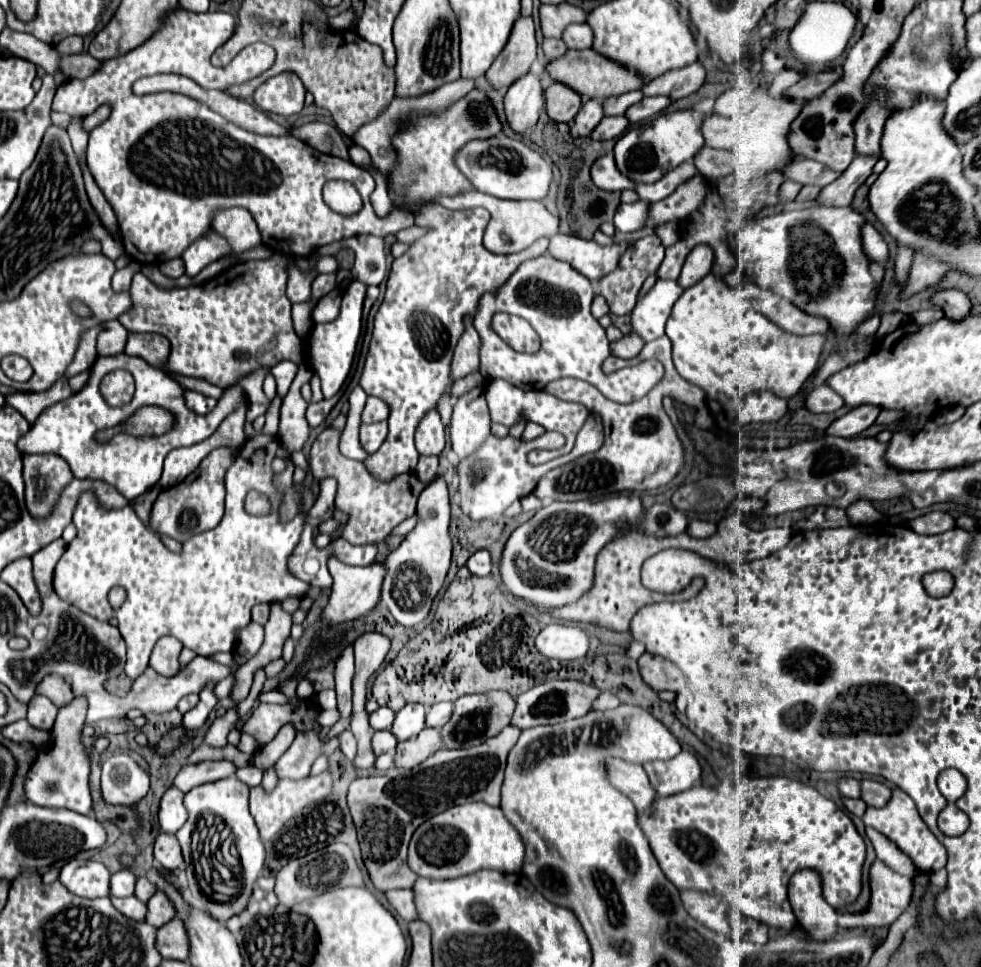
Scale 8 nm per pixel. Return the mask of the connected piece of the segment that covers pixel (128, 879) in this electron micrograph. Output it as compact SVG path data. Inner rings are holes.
M123 868L123 870L115 872L111 876L113 896L131 896L131 894L135 894L135 882L137 882L137 876L129 868Z

